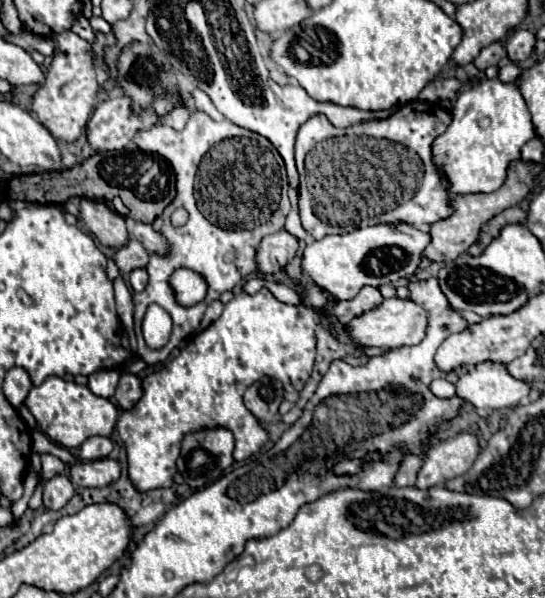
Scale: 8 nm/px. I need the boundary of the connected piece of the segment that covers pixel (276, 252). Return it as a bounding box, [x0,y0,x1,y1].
[255,229,297,275]

